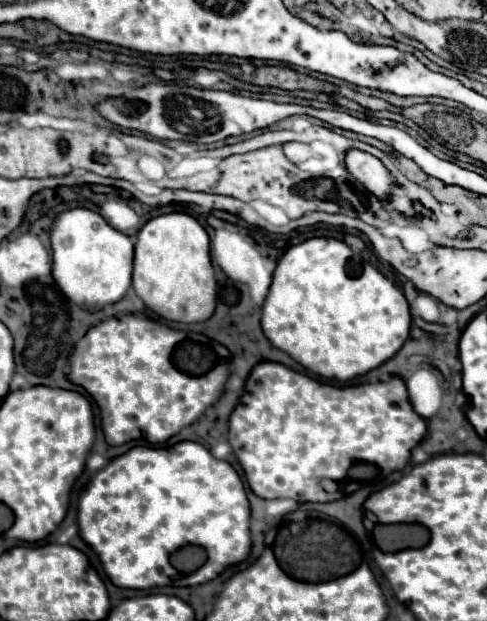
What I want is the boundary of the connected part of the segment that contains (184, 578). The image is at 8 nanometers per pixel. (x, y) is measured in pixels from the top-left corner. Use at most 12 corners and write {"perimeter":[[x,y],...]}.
{"perimeter":[[132,447],[80,495],[112,583],[200,585],[252,549],[238,473]]}

